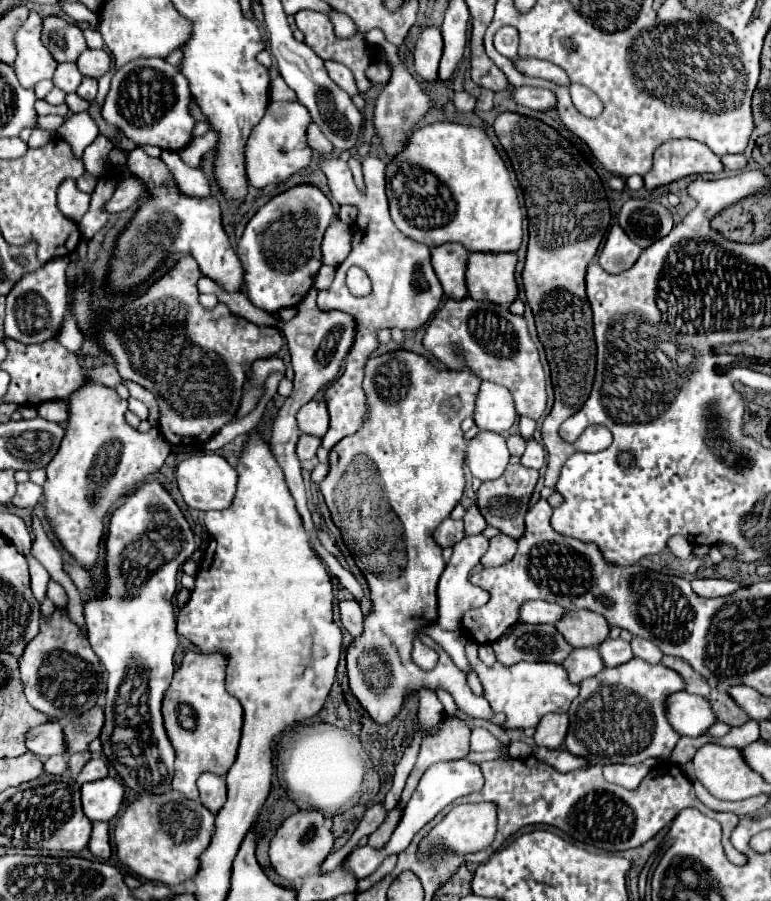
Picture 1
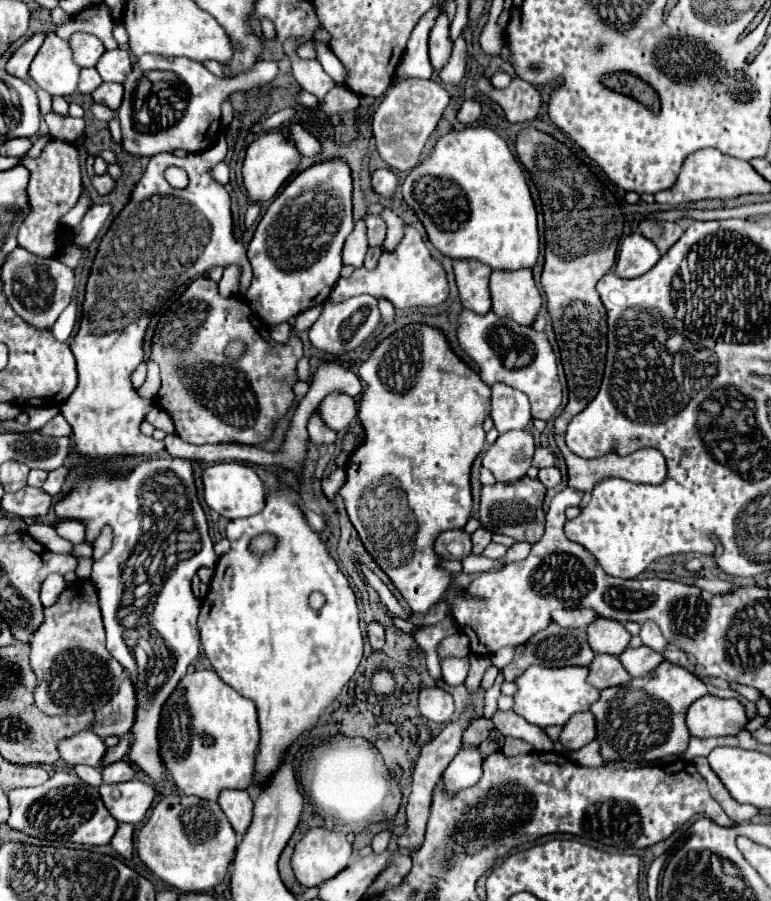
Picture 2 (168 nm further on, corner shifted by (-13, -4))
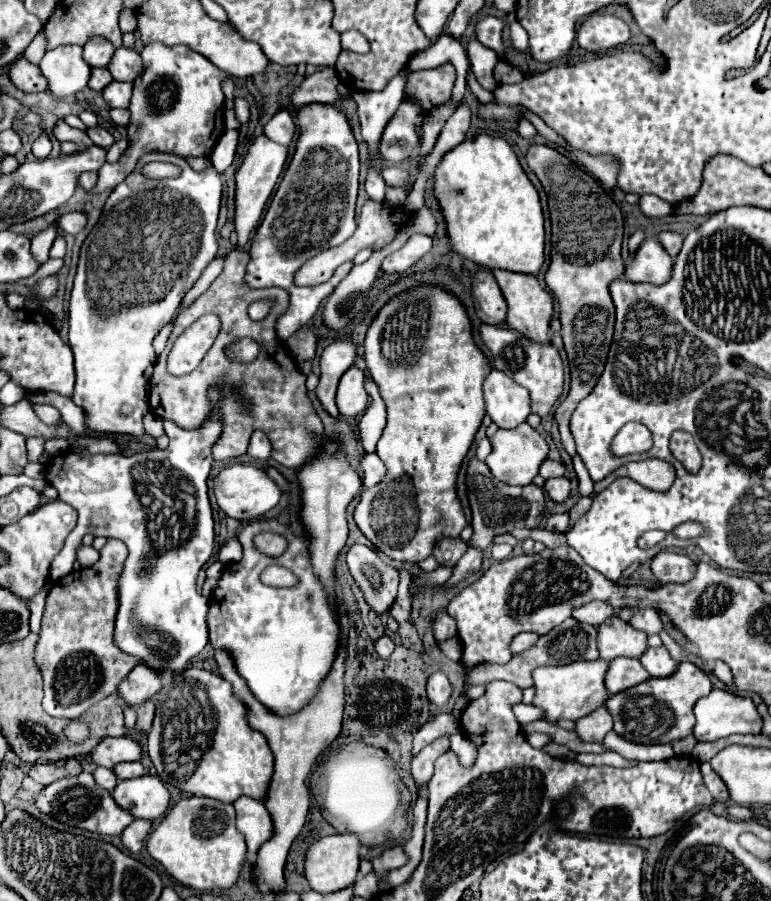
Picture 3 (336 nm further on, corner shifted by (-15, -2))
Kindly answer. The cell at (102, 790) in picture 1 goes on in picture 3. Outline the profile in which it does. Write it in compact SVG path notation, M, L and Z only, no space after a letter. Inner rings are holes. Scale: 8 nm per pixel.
M148 774L132 780L120 780L112 790L112 796L118 806L144 820L156 820L164 816L170 804L170 792L162 780Z

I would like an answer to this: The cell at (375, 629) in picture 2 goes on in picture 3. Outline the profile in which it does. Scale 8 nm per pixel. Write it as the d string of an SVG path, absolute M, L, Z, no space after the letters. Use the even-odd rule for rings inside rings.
M382 636L382 638L378 638L374 646L376 646L376 652L378 652L378 656L380 656L380 658L384 658L384 660L386 660L386 658L390 658L390 654L394 652L394 642L392 642L388 636Z

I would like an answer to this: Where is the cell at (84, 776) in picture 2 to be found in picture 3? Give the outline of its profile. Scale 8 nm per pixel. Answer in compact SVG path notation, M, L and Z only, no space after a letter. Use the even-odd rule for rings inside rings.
M96 768L94 780L96 780L96 784L100 784L102 788L106 788L106 790L110 790L110 792L112 792L112 788L116 788L116 784L118 784L118 778L116 778L116 774L114 774L110 768Z

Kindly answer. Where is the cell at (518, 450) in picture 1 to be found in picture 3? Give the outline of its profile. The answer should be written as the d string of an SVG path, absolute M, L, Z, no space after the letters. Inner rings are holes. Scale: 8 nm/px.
M546 460L546 462L542 464L542 468L540 468L540 476L542 476L544 480L556 478L556 476L564 476L564 466L562 466L562 462Z

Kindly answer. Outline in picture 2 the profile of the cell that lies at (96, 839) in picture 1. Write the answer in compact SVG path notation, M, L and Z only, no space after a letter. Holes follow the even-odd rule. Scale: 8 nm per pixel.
M120 824L112 842L110 842L112 850L116 850L126 860L132 858L132 832L134 832L132 824Z

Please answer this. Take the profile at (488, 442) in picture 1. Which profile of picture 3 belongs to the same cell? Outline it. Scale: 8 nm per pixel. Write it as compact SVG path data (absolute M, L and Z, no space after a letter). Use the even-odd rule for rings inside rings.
M528 422L512 428L512 430L498 428L496 434L490 438L490 444L492 444L492 452L488 454L486 464L490 466L492 474L498 480L502 480L506 484L514 484L514 486L532 484L532 480L538 474L542 462L548 458L548 444L546 444L546 440Z

